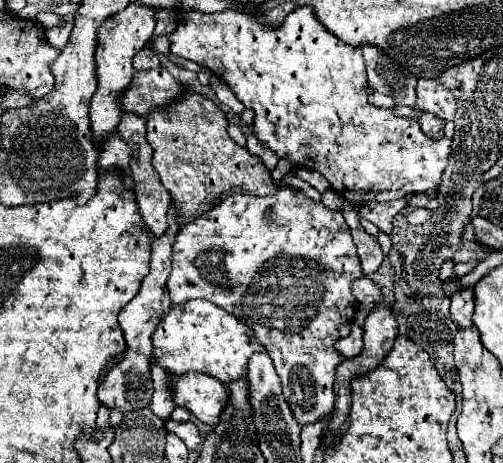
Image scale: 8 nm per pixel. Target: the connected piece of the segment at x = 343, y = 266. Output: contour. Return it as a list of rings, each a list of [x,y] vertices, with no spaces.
[[[281,187],[273,197],[231,193],[203,217],[183,225],[173,245],[173,271],[167,279],[167,289],[175,305],[191,299],[207,299],[255,331],[259,343],[267,347],[273,359],[285,401],[295,421],[303,427],[321,421],[333,411],[335,369],[343,363],[341,353],[335,349],[339,339],[337,327],[349,323],[357,311],[357,301],[351,293],[357,277],[363,277],[361,259],[341,211],[313,201],[301,189]]]

